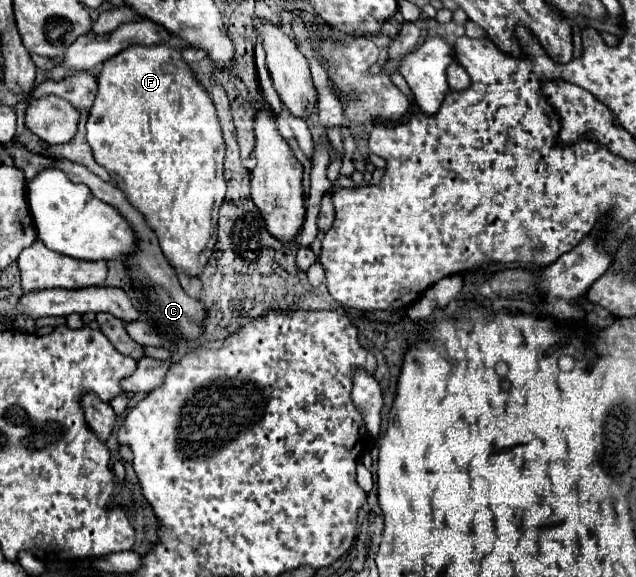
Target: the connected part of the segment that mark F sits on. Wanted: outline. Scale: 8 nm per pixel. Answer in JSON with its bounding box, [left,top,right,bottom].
[86,44,226,276]

